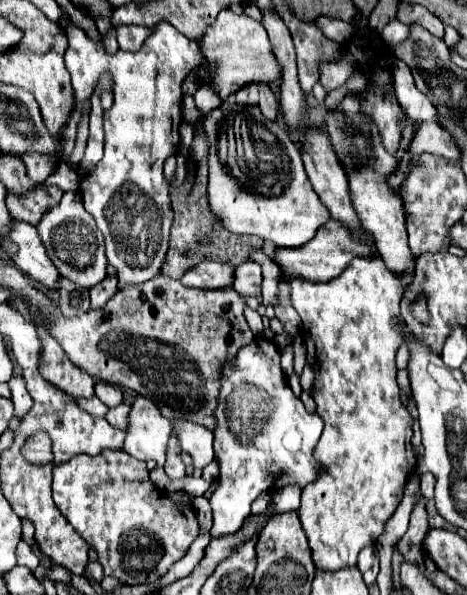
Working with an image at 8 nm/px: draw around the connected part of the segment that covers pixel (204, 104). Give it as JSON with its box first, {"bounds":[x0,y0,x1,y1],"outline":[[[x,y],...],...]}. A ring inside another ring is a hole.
{"bounds":[193,86,221,114],"outline":[[[201,86],[193,98],[195,98],[195,104],[202,114],[208,114],[211,110],[219,108],[219,104],[221,104],[221,98],[217,98],[215,92],[205,86]]]}

